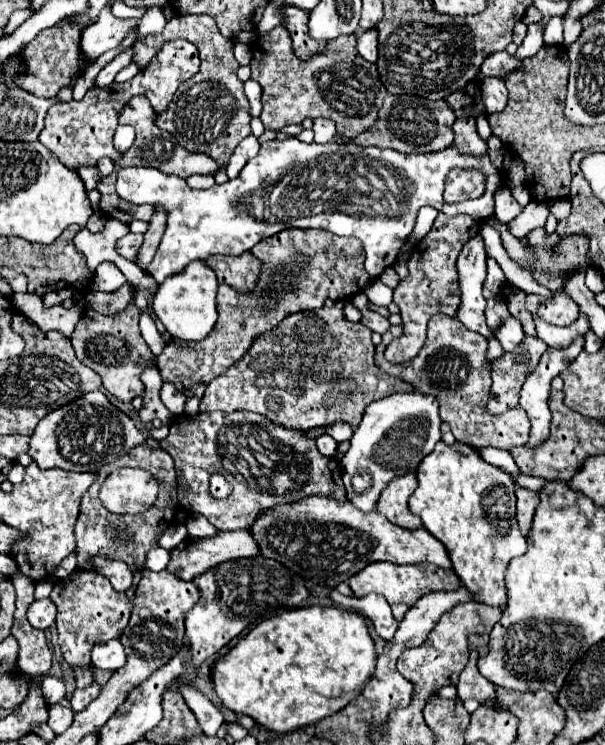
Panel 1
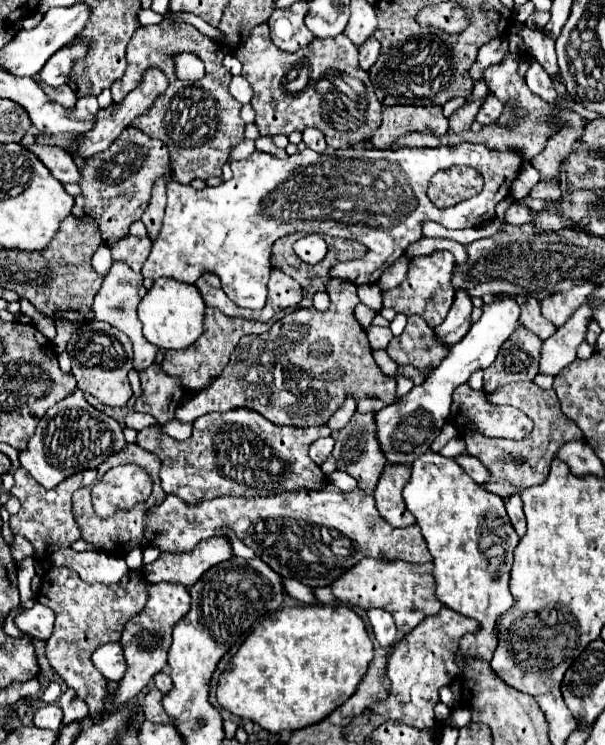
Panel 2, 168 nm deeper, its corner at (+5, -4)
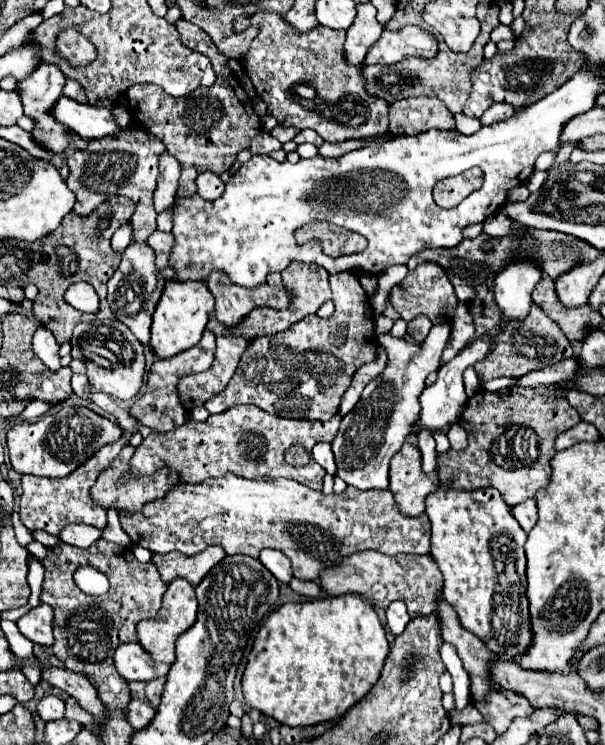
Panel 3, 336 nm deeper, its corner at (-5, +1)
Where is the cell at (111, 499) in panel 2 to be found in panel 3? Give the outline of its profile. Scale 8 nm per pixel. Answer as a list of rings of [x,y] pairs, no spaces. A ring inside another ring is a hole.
[[[242,404],[232,406],[226,412],[214,414],[204,422],[188,418],[182,426],[170,432],[150,432],[146,440],[136,448],[132,458],[134,474],[152,474],[162,466],[170,466],[180,474],[182,482],[196,484],[198,480],[220,478],[222,474],[238,474],[244,478],[290,478],[312,490],[322,490],[322,478],[326,470],[318,466],[312,458],[306,466],[296,468],[284,460],[284,454],[290,446],[302,444],[306,452],[312,450],[318,442],[332,442],[336,438],[342,416],[336,414],[326,422],[310,420],[288,420],[268,412],[262,412],[258,406]]]

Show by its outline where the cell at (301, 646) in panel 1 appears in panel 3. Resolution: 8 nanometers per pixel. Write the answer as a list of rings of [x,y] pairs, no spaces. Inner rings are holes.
[[[346,594],[300,604],[284,604],[276,608],[258,630],[242,674],[242,692],[250,708],[258,708],[262,714],[272,716],[286,726],[334,722],[344,716],[354,702],[360,702],[362,696],[368,694],[370,686],[378,680],[388,652],[390,646],[386,630],[380,624],[374,606],[360,596]]]

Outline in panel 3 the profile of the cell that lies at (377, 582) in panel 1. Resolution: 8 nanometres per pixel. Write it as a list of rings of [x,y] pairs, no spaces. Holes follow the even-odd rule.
[[[376,550],[352,554],[350,558],[344,558],[338,566],[322,570],[318,584],[322,592],[326,592],[328,596],[360,594],[372,606],[378,608],[388,608],[390,602],[402,600],[408,606],[410,618],[432,614],[436,610],[436,596],[442,594],[442,574],[430,556],[414,554],[386,556]]]

